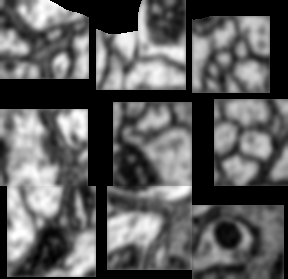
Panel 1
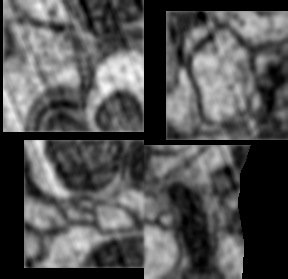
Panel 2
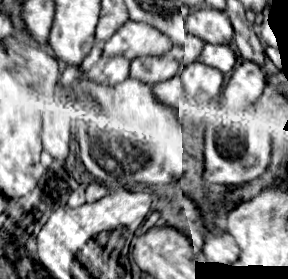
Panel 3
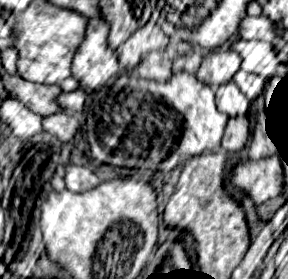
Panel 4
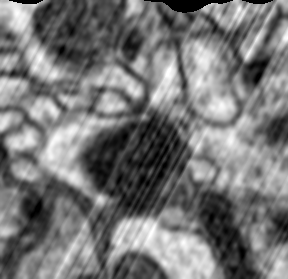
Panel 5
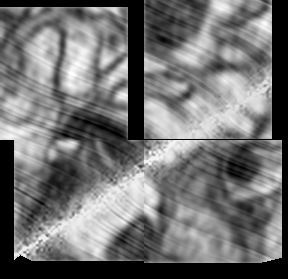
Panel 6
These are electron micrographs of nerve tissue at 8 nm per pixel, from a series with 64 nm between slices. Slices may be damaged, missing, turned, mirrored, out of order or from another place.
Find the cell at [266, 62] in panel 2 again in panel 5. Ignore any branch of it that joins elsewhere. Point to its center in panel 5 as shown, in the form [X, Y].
[249, 47]

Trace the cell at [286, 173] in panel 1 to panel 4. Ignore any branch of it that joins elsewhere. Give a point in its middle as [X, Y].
[263, 140]

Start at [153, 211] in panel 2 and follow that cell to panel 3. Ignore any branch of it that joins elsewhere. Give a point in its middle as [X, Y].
[95, 191]

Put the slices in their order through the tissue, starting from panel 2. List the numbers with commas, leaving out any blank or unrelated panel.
2, 4, 5, 6, 3, 1

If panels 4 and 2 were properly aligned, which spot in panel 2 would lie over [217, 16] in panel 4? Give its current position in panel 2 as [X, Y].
[50, 169]

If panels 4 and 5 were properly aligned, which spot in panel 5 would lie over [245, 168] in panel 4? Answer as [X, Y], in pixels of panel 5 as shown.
[12, 198]

